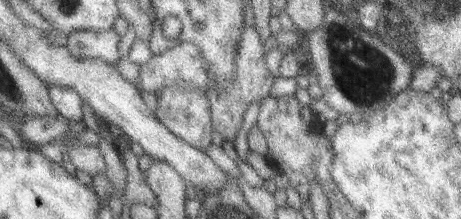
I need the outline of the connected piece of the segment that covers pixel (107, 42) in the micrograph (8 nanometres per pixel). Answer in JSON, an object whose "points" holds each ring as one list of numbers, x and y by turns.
{"points":[[114,29,104,31,76,31,63,37,66,50,77,59,97,58,114,64,120,59,117,44,119,36]]}

